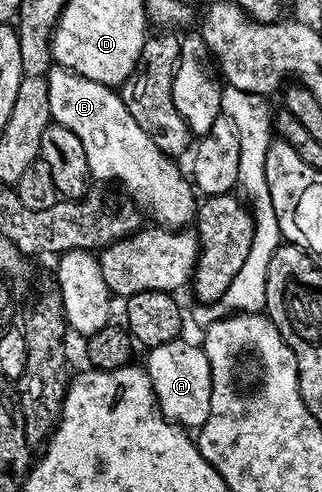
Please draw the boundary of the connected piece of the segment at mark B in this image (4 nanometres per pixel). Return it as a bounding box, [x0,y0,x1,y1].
[47,67,198,227]

